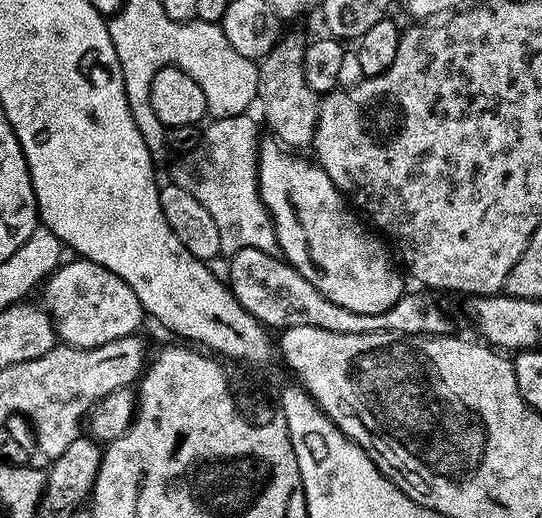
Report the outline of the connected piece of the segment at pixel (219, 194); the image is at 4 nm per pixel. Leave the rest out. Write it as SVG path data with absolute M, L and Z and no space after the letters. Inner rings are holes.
M251 112L236 114L228 118L215 118L212 126L203 130L200 158L196 161L196 170L191 173L184 169L177 177L175 184L189 189L210 211L214 224L218 226L218 243L220 252L231 255L243 249L266 251L266 255L280 253L280 244L272 217L268 208L260 198L260 184L256 170L256 154L258 152L258 136L256 137L256 121Z

